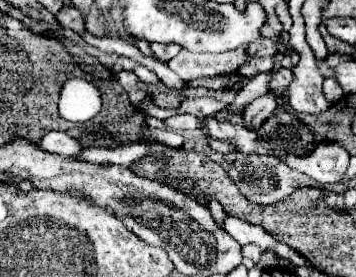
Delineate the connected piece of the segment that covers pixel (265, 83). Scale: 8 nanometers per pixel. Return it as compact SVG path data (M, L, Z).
M277 61L275 67L273 67L271 71L267 71L267 73L259 73L259 75L255 75L251 81L247 81L245 87L237 93L235 101L233 101L229 107L245 109L245 107L251 105L257 97L263 97L265 93L269 93L269 81L271 81L271 75L273 75L273 71L277 71L277 69L281 69L281 67L283 67L283 65Z

